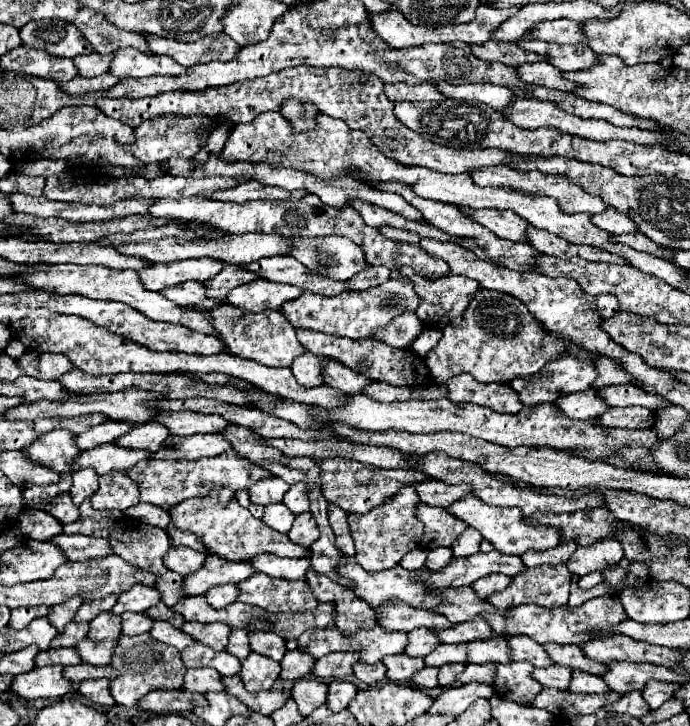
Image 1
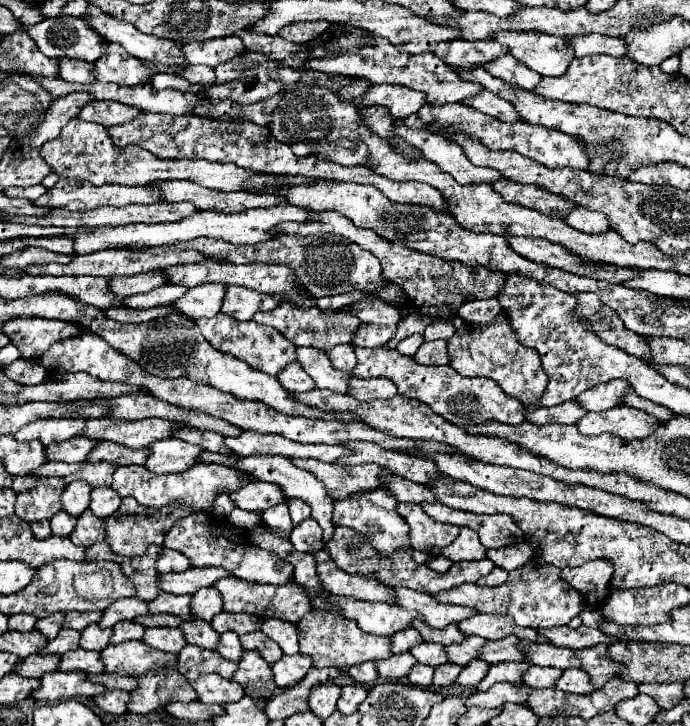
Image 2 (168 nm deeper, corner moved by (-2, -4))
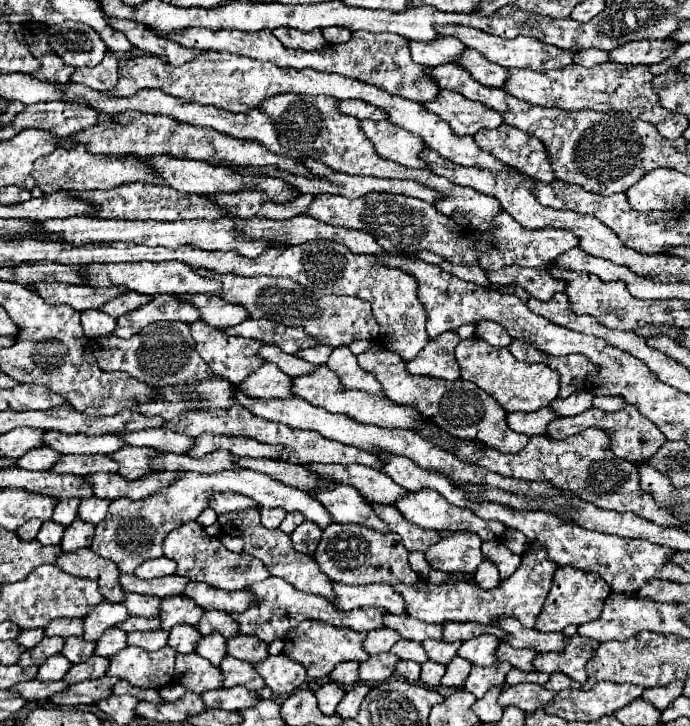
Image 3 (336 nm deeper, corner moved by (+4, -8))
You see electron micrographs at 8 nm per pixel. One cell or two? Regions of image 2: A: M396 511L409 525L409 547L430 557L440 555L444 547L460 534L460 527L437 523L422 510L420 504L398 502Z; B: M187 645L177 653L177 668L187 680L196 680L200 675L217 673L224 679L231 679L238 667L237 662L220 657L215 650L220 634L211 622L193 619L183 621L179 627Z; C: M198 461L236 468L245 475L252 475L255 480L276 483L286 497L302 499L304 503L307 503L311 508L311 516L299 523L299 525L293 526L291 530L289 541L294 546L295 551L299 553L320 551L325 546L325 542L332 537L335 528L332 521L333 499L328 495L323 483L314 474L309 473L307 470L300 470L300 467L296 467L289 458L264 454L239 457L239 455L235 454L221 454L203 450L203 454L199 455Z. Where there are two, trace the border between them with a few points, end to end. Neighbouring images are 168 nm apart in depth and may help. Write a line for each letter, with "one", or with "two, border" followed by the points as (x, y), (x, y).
A: one
B: two, border (187, 644), (195, 644), (202, 648), (214, 650)
C: two, border (310, 516), (322, 529), (322, 540), (324, 542)

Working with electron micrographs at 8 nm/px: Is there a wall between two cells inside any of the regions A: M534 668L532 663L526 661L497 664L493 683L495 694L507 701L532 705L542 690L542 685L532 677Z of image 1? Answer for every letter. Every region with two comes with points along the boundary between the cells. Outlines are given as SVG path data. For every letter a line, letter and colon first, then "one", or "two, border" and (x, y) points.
A: one

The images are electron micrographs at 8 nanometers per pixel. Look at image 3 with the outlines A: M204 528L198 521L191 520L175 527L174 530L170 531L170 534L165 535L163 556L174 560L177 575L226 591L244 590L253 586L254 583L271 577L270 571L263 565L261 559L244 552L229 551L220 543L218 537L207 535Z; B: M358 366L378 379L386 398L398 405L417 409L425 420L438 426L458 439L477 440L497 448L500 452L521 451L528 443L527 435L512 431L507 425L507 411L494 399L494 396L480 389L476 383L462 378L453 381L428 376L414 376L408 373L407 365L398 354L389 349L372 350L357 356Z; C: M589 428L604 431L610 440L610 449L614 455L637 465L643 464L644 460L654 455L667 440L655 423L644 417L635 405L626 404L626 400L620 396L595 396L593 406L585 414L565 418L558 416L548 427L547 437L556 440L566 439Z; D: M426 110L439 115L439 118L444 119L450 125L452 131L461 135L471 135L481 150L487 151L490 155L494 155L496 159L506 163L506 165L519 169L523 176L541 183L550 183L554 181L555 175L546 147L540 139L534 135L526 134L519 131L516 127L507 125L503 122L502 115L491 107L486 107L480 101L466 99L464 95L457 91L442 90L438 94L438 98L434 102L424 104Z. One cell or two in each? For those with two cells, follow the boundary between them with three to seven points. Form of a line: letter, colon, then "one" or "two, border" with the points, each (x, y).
A: one
B: one
C: two, border (626, 404), (615, 411), (602, 410), (593, 406)
D: two, border (502, 121), (495, 128), (481, 127), (473, 136)

